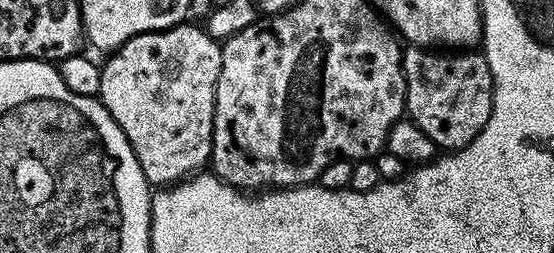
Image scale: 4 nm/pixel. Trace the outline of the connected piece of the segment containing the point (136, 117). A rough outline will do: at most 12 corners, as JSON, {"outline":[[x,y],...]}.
{"outline":[[178,23],[101,63],[150,185],[213,153],[222,44]]}

